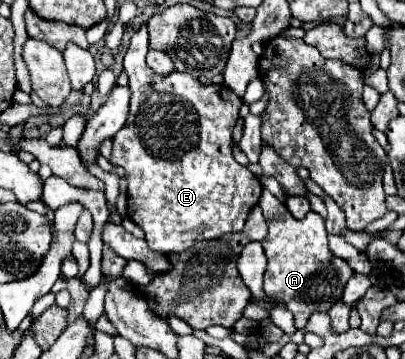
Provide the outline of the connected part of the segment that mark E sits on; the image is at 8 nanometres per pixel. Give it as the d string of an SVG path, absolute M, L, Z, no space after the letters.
M142 25L140 29L134 31L128 51L124 55L124 71L128 75L128 85L132 91L132 99L130 99L130 113L128 113L128 121L126 127L122 127L116 135L114 135L114 147L112 147L112 163L122 167L126 171L126 179L128 179L128 217L146 233L146 241L152 247L152 251L158 253L182 253L186 249L190 249L194 243L198 241L210 241L210 239L220 239L226 233L238 233L244 227L244 221L248 217L248 213L252 211L252 207L258 203L260 195L262 195L262 185L258 181L258 177L254 177L246 167L242 167L234 157L232 157L232 129L238 121L238 111L242 105L242 99L238 95L234 95L228 87L224 85L202 85L198 79L190 77L188 73L170 73L166 77L158 77L148 65L146 65L146 53L148 53L148 25Z

